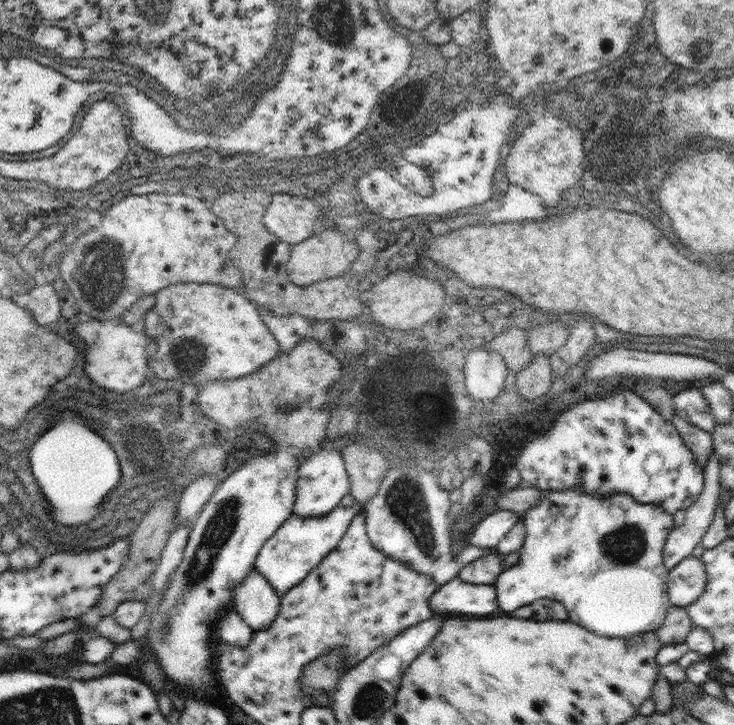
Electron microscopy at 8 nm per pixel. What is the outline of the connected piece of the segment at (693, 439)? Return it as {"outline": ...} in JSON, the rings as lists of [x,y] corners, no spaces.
{"outline":[[[673,416],[671,424],[679,432],[683,444],[693,454],[695,464],[699,464],[699,468],[705,472],[705,466],[707,466],[709,458],[713,456],[713,434],[711,432],[705,432],[705,430],[701,430],[701,428],[689,424],[689,422],[685,422],[679,416]]]}

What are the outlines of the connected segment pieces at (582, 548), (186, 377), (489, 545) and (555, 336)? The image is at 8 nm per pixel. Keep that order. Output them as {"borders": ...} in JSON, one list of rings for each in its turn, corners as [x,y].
{"borders":[[[[567,490],[567,492],[541,492],[541,498],[539,498],[539,504],[535,508],[531,508],[523,518],[523,524],[525,524],[525,540],[523,540],[523,546],[519,550],[519,560],[517,564],[513,564],[511,568],[503,570],[501,576],[497,576],[493,588],[497,592],[497,602],[499,602],[499,608],[507,614],[515,612],[517,608],[523,608],[535,600],[545,600],[545,598],[551,598],[551,600],[557,600],[565,606],[565,610],[569,612],[569,620],[587,628],[589,632],[595,632],[599,636],[607,636],[607,638],[613,638],[613,636],[619,636],[619,638],[629,638],[629,636],[635,636],[635,634],[643,634],[643,632],[655,632],[659,626],[663,626],[663,620],[667,616],[667,610],[673,606],[669,602],[669,594],[667,594],[667,568],[663,564],[663,548],[665,548],[665,540],[669,538],[669,532],[673,530],[673,516],[667,516],[667,512],[663,508],[659,508],[657,504],[641,504],[637,500],[633,500],[633,496],[629,494],[615,494],[615,496],[609,496],[605,500],[599,500],[599,498],[591,498],[589,496],[583,496],[579,490]]],[[[173,284],[159,290],[155,298],[155,306],[143,318],[143,330],[157,344],[147,366],[159,380],[179,378],[183,384],[209,386],[211,382],[251,376],[279,356],[279,346],[257,306],[233,288]]],[[[495,510],[489,516],[485,516],[473,530],[471,546],[479,550],[495,550],[499,540],[515,526],[519,516],[515,516],[509,510]]],[[[561,320],[549,322],[545,326],[533,326],[531,330],[527,328],[527,346],[533,358],[537,356],[551,358],[563,348],[563,344],[567,342],[567,336],[569,332],[565,328],[565,322]]]]}

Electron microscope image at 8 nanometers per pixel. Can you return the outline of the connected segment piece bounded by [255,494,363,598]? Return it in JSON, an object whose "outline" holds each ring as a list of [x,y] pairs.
{"outline":[[[345,496],[337,508],[331,510],[331,514],[319,518],[319,520],[303,520],[301,516],[289,516],[277,532],[263,544],[263,548],[257,554],[255,570],[265,578],[265,582],[273,588],[273,592],[281,598],[287,590],[297,586],[343,538],[347,532],[347,526],[351,524],[353,516],[363,512],[359,504],[353,500],[353,496]]]}

